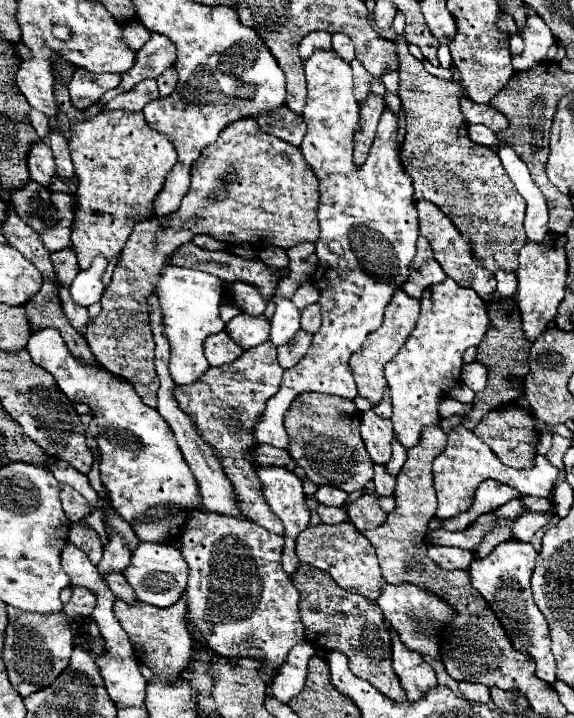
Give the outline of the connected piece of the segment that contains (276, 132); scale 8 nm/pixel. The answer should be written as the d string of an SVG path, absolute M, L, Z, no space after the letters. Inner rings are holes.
M286 104L268 110L264 114L254 116L258 128L266 134L272 134L284 142L290 142L292 146L300 146L304 134L306 134L306 122L302 120L300 114L294 114L288 110Z

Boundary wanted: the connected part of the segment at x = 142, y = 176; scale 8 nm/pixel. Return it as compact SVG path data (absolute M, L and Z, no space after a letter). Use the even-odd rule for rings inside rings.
M64 74L60 78L60 94L56 94L56 100L60 102L60 110L68 114L70 118L70 158L76 168L78 178L78 206L76 206L76 220L72 230L72 248L78 254L78 264L82 270L90 268L94 256L106 256L108 260L124 248L136 218L150 218L152 214L152 200L162 190L166 174L176 164L176 150L172 142L160 134L158 130L152 130L144 118L142 112L130 112L130 110L104 110L94 118L86 118L82 110L74 108L68 96L66 84L70 82L72 74Z

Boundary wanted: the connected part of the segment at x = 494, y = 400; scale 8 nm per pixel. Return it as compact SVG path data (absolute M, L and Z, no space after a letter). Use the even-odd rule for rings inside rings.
M500 299L492 300L488 304L488 316L492 320L492 326L488 328L488 334L484 336L484 340L478 346L478 356L476 360L480 364L484 364L488 368L488 386L484 392L474 396L474 404L462 426L474 430L476 424L482 420L484 414L488 414L490 410L496 410L498 406L504 406L516 398L522 396L520 390L514 390L514 386L510 384L512 378L522 380L528 374L528 352L530 352L530 338L526 338L522 326L520 326L520 310L517 308L517 303L514 299Z

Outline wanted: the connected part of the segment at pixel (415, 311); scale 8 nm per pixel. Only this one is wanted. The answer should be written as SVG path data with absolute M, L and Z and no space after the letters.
M398 288L386 308L386 316L384 316L384 324L380 326L380 330L368 334L362 350L354 352L352 358L350 358L350 368L352 368L352 374L354 374L354 380L356 380L356 386L358 386L358 396L364 396L368 398L372 404L380 404L382 400L382 394L386 390L386 378L384 378L384 364L390 362L400 346L408 340L408 334L414 330L416 326L416 318L420 314L420 302L410 298L402 288Z

